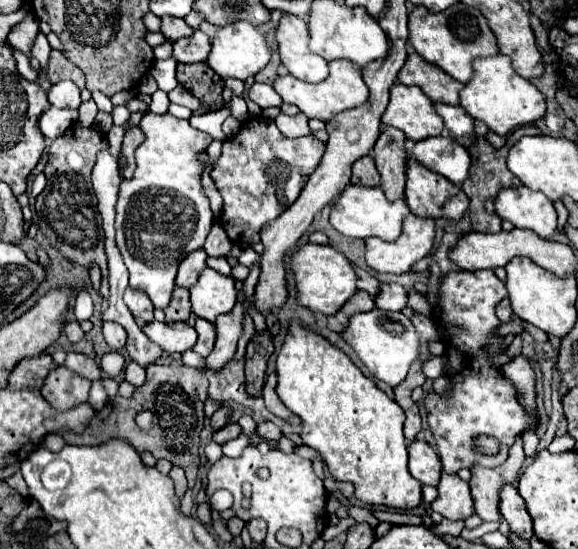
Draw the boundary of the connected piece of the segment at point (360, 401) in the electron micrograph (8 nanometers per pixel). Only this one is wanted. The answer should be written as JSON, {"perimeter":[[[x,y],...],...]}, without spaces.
{"perimeter":[[[291,319],[285,343],[277,357],[277,395],[295,415],[303,419],[301,439],[305,445],[317,449],[329,473],[337,481],[351,481],[357,499],[375,505],[393,505],[413,509],[421,503],[421,483],[411,477],[407,469],[407,443],[403,437],[405,415],[401,407],[389,399],[371,379],[367,379],[351,359],[329,343],[323,335],[307,329],[301,319]]]}

